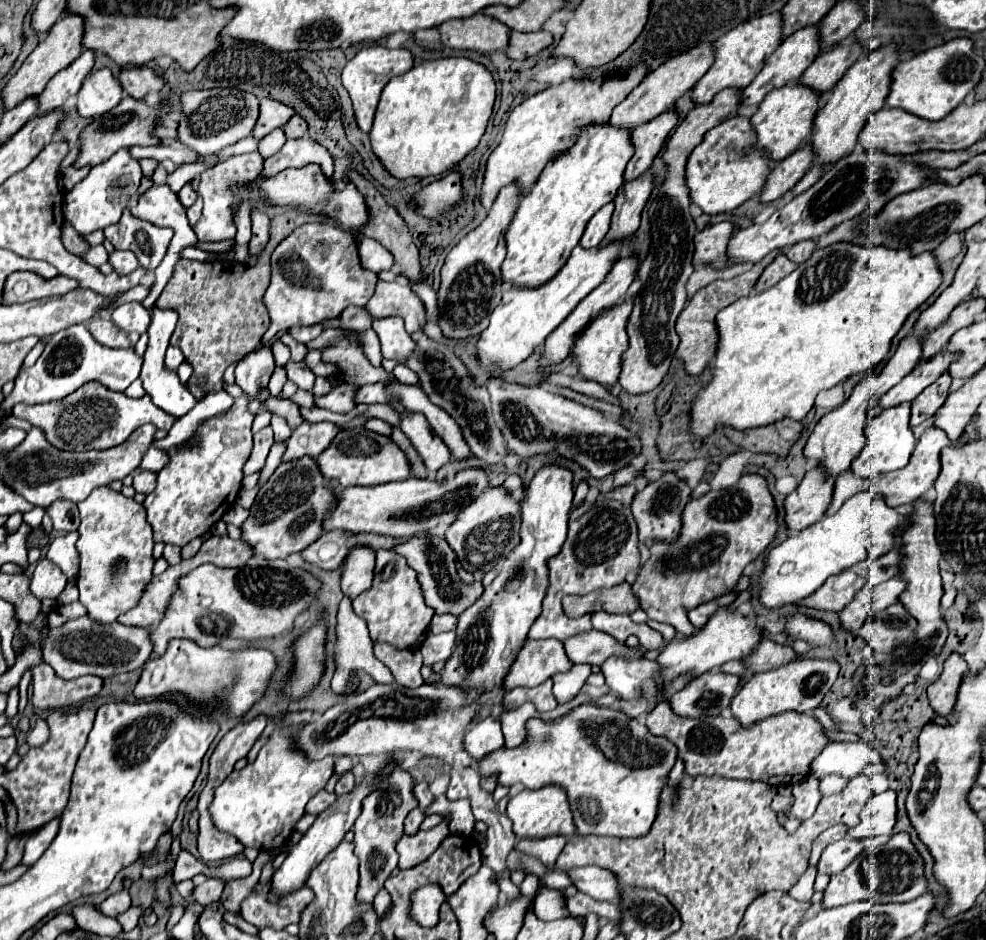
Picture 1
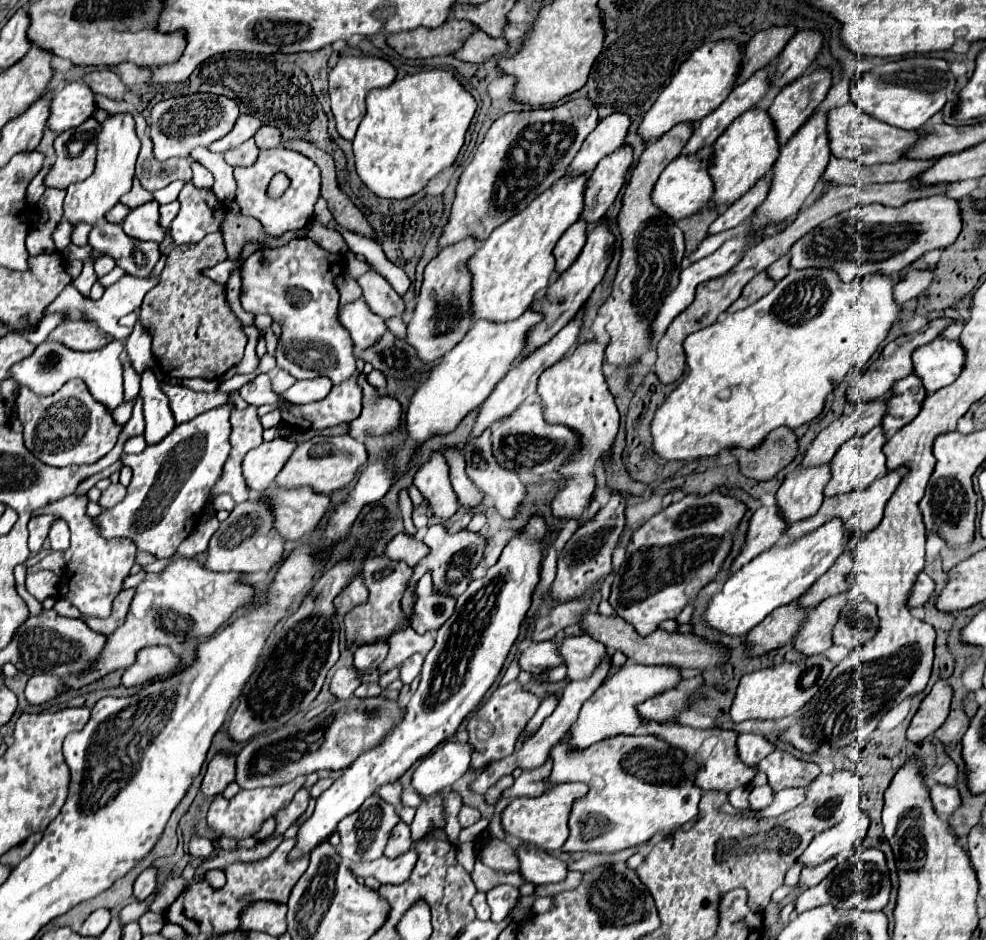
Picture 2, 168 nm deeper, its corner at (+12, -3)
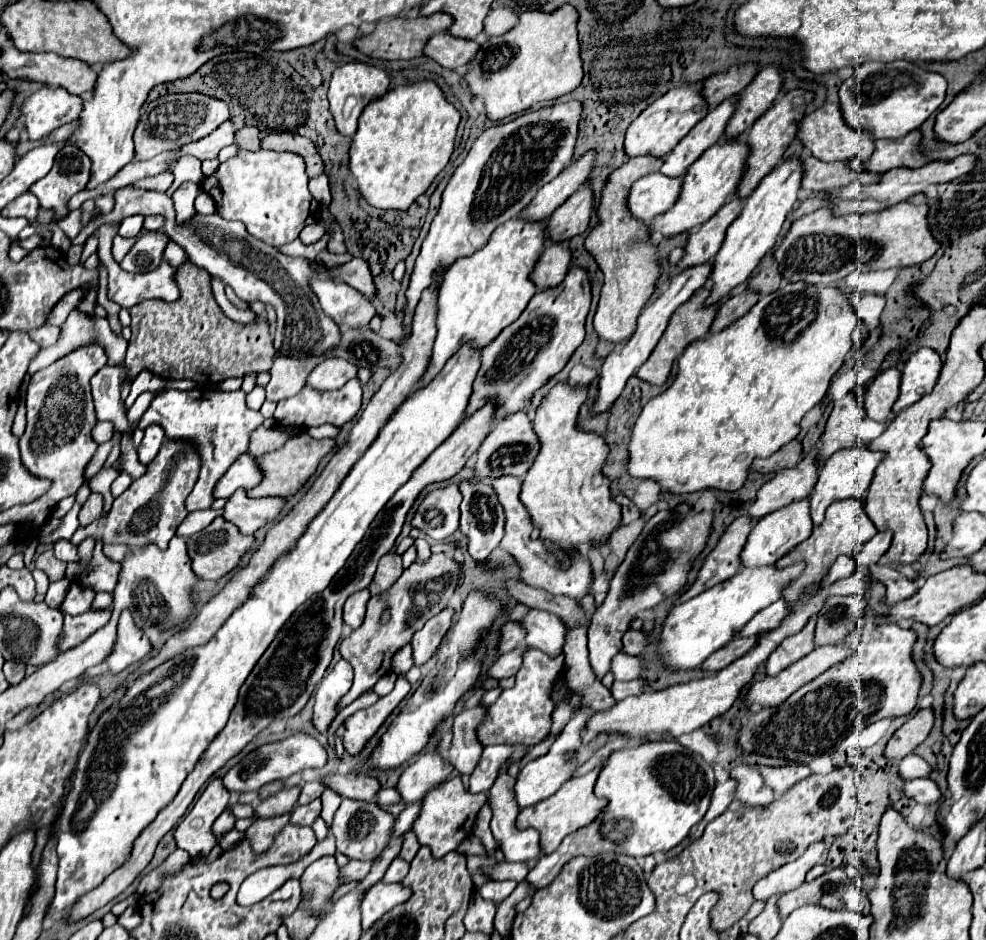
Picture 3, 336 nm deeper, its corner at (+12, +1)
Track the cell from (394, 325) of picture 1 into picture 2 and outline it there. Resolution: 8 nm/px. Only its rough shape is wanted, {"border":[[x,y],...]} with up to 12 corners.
{"border":[[364,299],[342,305],[336,319],[358,349],[386,331]]}

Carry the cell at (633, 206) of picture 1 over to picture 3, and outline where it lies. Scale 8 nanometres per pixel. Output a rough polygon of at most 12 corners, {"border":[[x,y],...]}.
{"border":[[570,267],[488,347],[468,415],[524,409],[584,341],[590,275]]}

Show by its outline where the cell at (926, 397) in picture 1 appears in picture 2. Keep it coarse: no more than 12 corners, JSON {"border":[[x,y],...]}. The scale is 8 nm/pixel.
{"border":[[914,375],[898,379],[882,429],[898,431],[918,415],[924,387]]}

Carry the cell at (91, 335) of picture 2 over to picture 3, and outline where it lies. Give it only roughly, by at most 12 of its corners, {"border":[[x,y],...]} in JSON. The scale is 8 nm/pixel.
{"border":[[60,327],[32,329],[30,337],[40,347],[52,347],[60,339]]}

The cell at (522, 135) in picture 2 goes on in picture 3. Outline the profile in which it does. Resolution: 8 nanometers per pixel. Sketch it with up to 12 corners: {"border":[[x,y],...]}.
{"border":[[576,101],[488,127],[450,177],[406,291],[472,255],[574,155]]}

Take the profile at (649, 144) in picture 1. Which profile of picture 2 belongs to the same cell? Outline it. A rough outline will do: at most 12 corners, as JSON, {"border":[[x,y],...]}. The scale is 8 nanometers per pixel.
{"border":[[616,149],[590,173],[580,219],[596,223],[614,203],[632,163]]}

